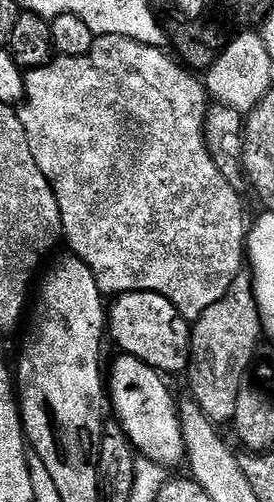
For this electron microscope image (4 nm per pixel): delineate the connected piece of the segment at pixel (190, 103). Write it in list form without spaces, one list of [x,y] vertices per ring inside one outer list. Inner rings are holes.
[[[120,35],[98,36],[94,45],[89,49],[89,53],[85,53],[81,57],[65,57],[61,55],[52,58],[51,62],[45,64],[44,67],[30,68],[25,75],[25,99],[18,108],[18,113],[21,125],[25,125],[25,137],[29,137],[29,149],[33,149],[33,161],[37,161],[37,165],[41,168],[41,173],[45,173],[45,177],[49,181],[49,185],[57,197],[57,205],[61,209],[63,239],[65,243],[71,246],[68,247],[70,254],[75,255],[81,261],[85,261],[85,265],[89,265],[89,269],[97,281],[99,290],[103,292],[104,296],[114,297],[117,295],[124,295],[130,291],[152,291],[153,293],[161,293],[161,297],[173,301],[173,305],[181,313],[181,317],[185,317],[189,321],[194,321],[201,317],[201,313],[205,313],[205,309],[209,309],[209,305],[213,305],[217,301],[221,301],[221,297],[225,297],[225,289],[229,289],[229,285],[233,285],[233,281],[238,277],[240,271],[244,270],[245,244],[249,234],[249,227],[248,224],[243,224],[243,203],[239,200],[240,192],[233,185],[229,185],[229,181],[225,181],[221,169],[217,169],[217,165],[209,153],[207,142],[203,136],[203,123],[207,119],[207,108],[209,106],[207,88],[201,82],[198,74],[192,73],[182,62],[176,61],[170,54],[167,56],[165,52],[166,50],[164,50],[163,47],[150,47],[144,43],[133,41],[129,37],[121,37]]]

